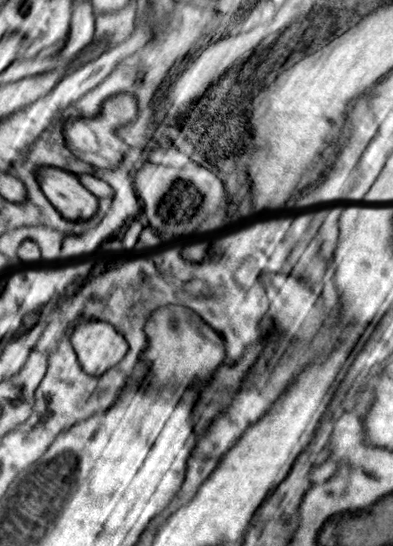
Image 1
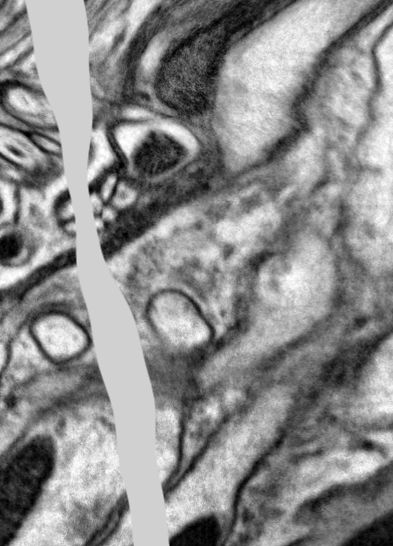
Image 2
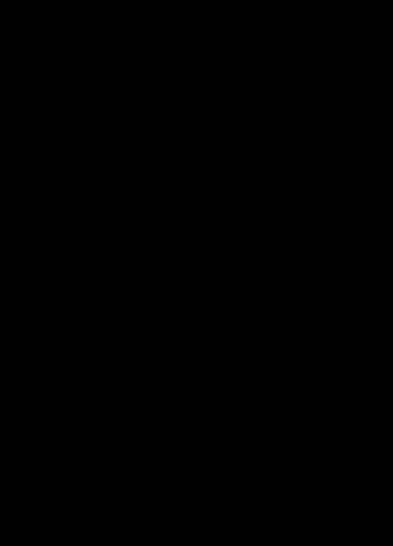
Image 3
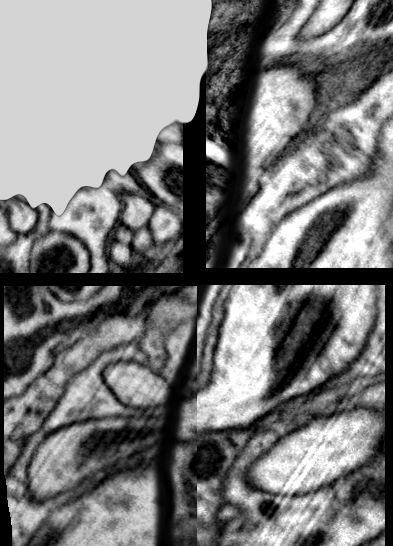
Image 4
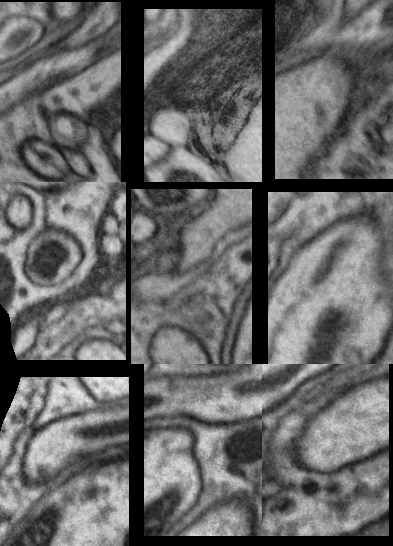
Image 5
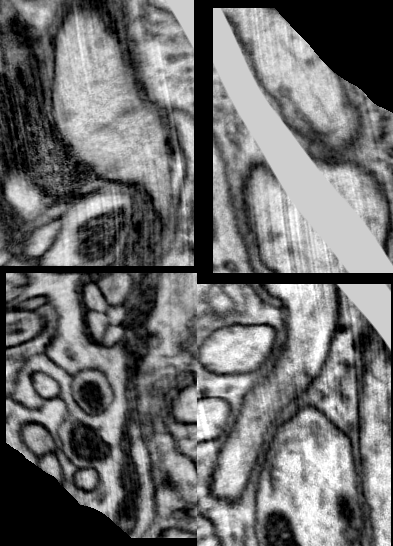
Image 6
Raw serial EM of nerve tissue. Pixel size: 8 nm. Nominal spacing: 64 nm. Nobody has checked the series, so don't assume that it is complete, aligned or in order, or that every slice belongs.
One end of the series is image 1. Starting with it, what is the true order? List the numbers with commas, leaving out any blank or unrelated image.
1, 2, 6, 5, 4

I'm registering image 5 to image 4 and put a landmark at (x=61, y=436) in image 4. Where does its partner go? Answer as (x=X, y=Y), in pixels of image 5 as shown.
(x=45, y=434)

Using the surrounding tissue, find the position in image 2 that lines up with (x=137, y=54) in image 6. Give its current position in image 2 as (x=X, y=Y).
(x=328, y=72)

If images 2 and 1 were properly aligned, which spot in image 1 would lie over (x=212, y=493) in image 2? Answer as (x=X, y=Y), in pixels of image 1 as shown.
(x=222, y=520)

